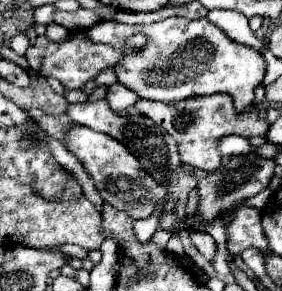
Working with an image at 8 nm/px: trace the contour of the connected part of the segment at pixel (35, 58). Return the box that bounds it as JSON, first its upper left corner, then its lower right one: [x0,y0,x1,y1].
[26,32,120,88]

